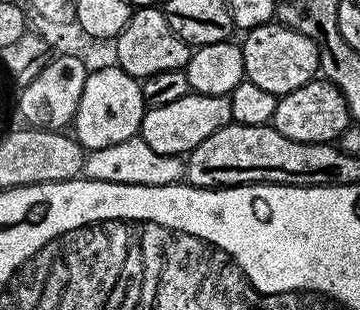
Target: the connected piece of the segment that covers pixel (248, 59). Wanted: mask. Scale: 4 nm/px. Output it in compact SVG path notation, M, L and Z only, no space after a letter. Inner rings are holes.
M270 21L244 32L245 40L240 40L242 51L244 78L250 83L259 85L259 89L267 89L267 93L278 97L291 93L303 85L307 85L318 74L321 62L317 47L311 37L303 37L295 29Z

